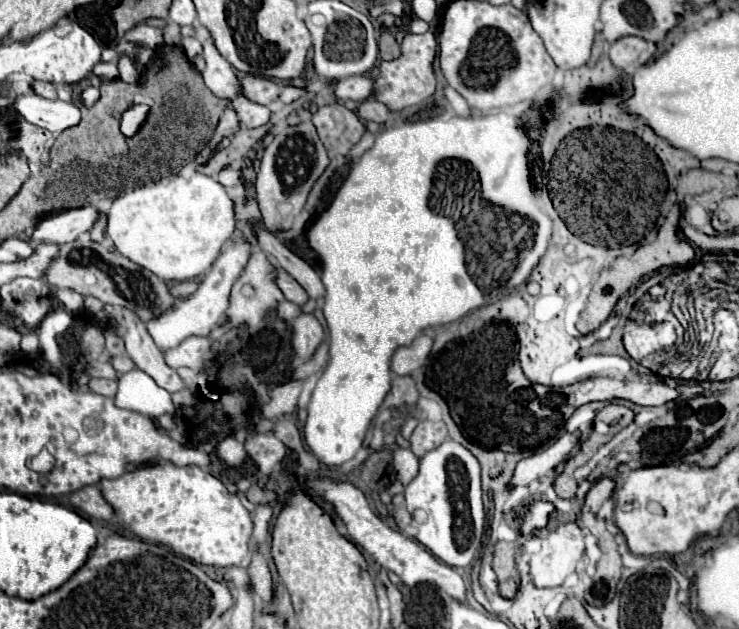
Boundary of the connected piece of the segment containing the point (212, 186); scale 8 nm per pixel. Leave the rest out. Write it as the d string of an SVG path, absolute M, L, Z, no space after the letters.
M194 157L170 177L124 191L108 211L106 233L116 249L166 283L202 277L236 227L234 203L226 189L214 177L194 169L196 163Z

